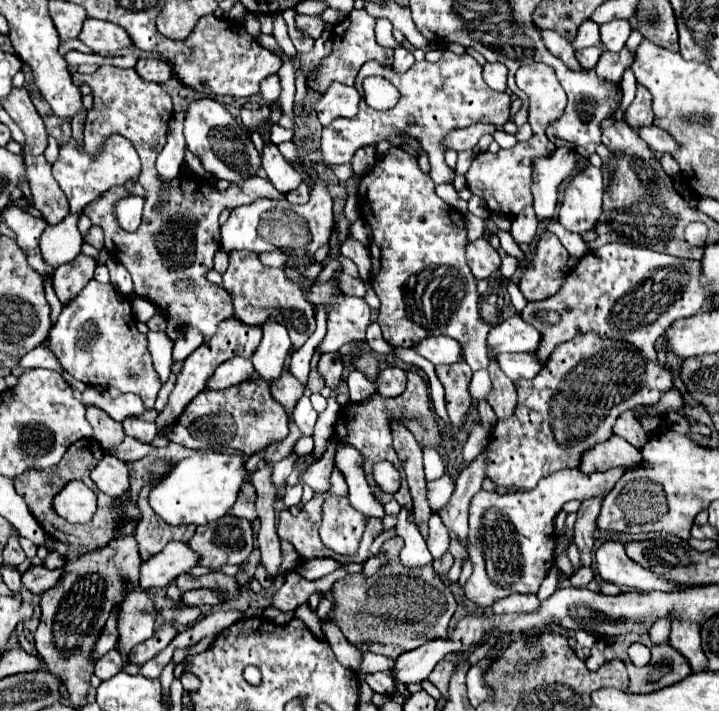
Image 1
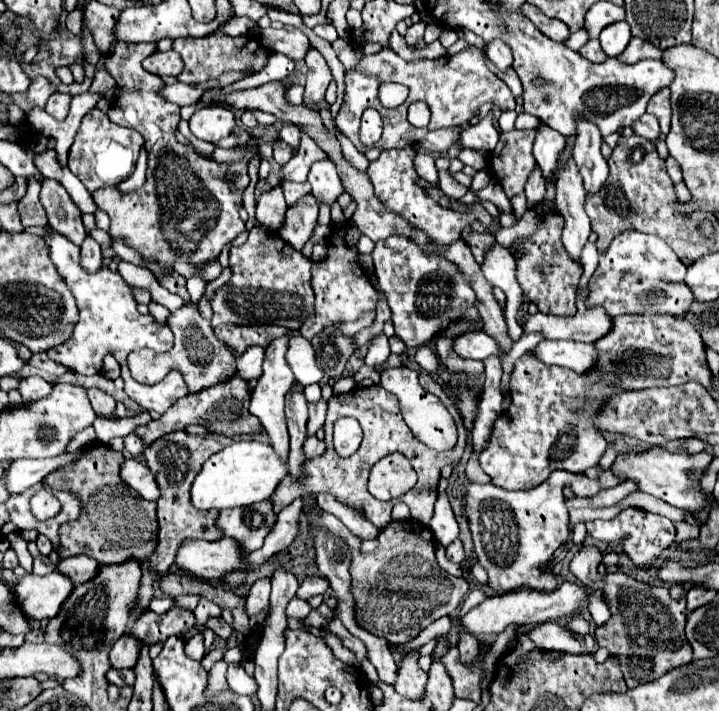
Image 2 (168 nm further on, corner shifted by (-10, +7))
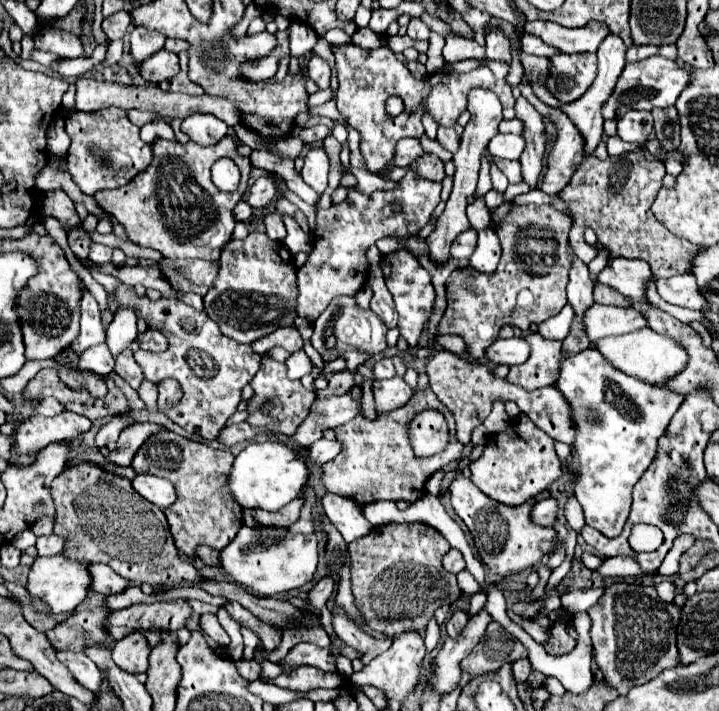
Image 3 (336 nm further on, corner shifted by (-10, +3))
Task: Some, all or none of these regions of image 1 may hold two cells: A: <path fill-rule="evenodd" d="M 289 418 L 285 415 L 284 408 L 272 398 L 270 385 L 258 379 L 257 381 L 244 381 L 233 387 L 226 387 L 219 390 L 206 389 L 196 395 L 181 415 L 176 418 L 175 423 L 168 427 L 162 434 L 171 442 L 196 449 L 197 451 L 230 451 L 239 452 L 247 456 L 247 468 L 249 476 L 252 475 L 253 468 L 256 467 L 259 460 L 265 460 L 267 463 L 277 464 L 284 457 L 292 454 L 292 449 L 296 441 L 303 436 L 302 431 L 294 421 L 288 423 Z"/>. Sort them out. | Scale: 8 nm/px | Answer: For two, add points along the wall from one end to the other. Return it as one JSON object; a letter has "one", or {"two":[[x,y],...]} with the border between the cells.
{"A":{"two":[[289,424],[287,434],[283,438],[275,440],[262,450],[248,457]]}}

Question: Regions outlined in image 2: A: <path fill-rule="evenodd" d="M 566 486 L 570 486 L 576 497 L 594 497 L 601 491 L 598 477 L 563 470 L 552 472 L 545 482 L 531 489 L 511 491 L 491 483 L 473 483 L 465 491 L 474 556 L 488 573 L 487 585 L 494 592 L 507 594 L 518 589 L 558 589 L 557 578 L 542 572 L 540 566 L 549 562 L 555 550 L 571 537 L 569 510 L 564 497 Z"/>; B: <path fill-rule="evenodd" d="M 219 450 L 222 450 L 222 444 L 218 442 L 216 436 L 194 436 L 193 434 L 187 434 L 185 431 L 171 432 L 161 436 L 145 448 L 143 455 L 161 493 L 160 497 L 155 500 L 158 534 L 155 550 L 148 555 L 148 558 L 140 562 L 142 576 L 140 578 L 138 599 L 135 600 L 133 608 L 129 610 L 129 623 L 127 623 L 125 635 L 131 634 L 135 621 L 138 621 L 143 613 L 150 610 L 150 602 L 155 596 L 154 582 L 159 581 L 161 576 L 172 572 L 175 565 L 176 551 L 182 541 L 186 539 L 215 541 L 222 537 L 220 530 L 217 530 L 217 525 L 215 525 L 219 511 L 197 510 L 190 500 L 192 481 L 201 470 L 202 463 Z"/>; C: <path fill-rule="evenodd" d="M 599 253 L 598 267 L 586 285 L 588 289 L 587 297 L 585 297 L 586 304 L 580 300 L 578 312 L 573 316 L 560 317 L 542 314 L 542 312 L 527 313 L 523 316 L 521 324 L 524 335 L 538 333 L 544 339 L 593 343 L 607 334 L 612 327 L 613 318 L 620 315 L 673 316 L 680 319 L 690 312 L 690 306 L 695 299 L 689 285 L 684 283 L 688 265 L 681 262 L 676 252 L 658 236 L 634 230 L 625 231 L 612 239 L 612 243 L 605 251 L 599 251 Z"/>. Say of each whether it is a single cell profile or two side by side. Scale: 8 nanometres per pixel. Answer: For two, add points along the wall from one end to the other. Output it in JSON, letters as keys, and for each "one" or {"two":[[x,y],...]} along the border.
{"A":"one","B":"one","C":{"two":[[585,306],[589,308],[599,306],[612,319]]}}

